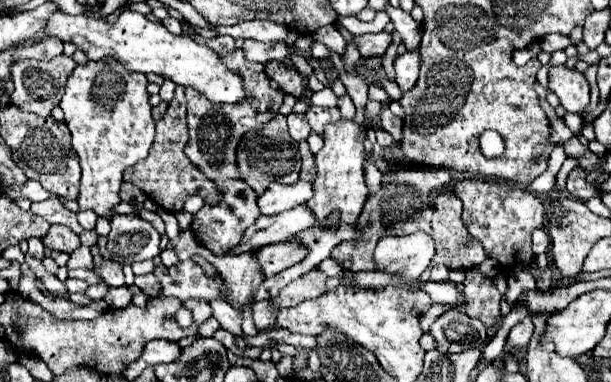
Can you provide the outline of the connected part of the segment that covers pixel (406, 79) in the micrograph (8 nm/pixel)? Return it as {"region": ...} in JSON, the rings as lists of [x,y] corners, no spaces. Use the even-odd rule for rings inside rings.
{"region":[[[406,50],[404,54],[396,56],[396,60],[394,60],[396,84],[402,88],[402,92],[410,90],[416,84],[418,68],[420,68],[420,54],[418,54],[418,50]]]}

